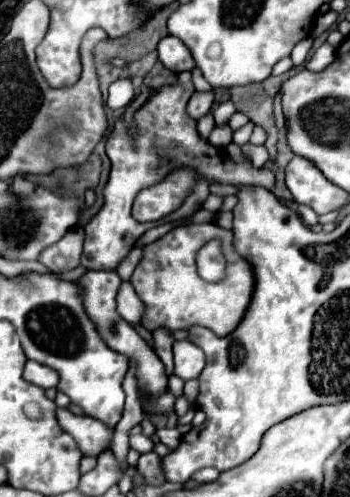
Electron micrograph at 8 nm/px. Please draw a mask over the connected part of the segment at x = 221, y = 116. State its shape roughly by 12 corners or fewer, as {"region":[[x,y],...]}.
{"region":[[232,101],[220,103],[214,109],[216,127],[226,121],[236,113]]}

